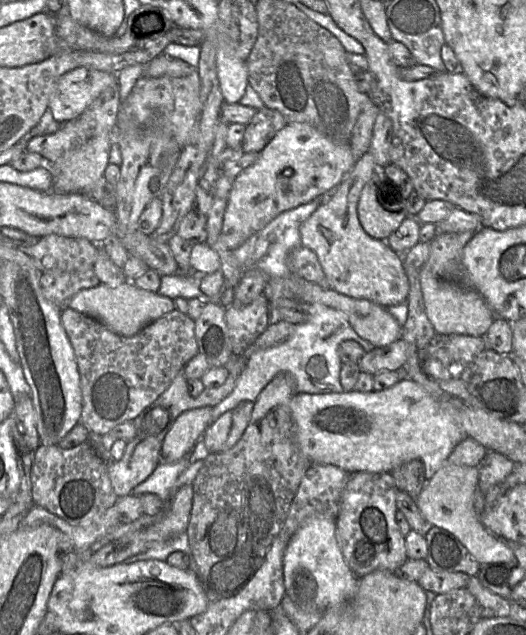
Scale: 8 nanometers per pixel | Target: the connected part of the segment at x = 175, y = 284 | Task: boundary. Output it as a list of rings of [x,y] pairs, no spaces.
[[[182,272],[176,275],[162,276],[158,293],[173,300],[179,297],[188,300],[192,298],[200,298],[204,299],[207,303],[219,303],[220,296],[206,297],[202,293],[200,289],[201,279],[201,275],[193,272]]]

